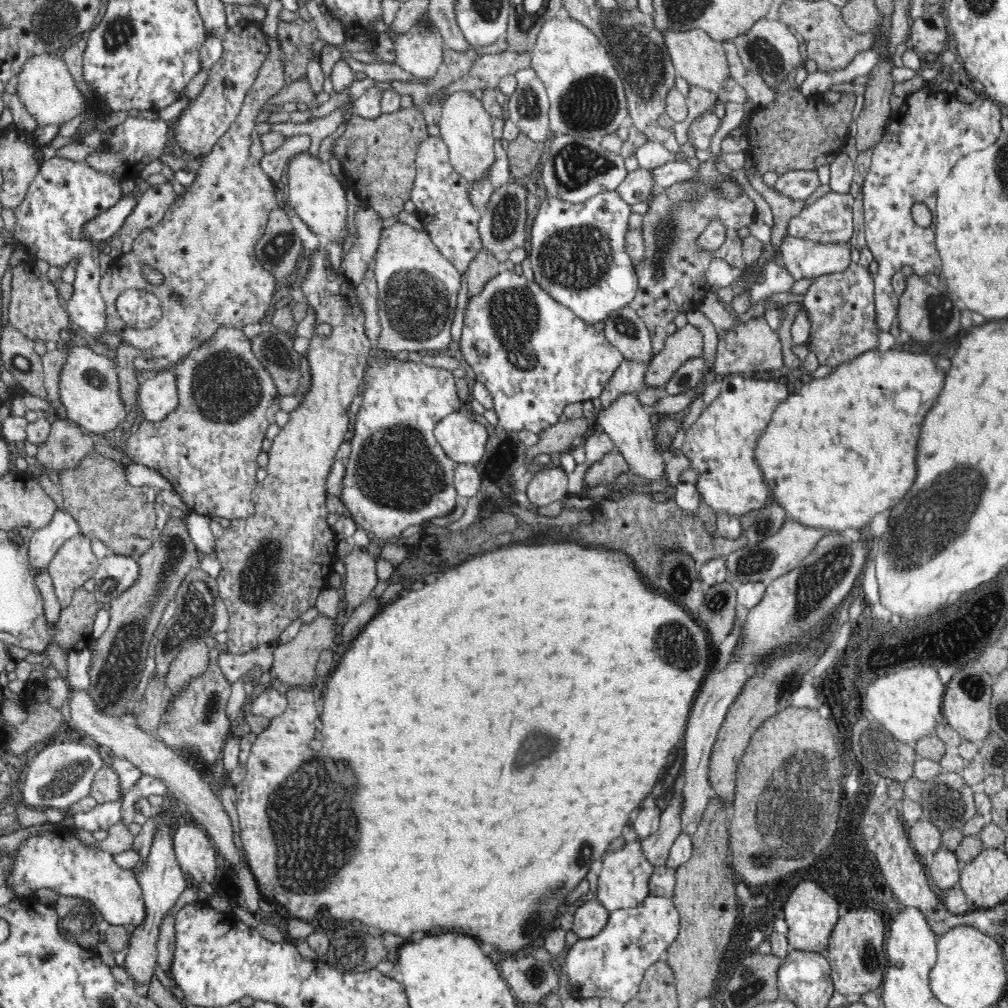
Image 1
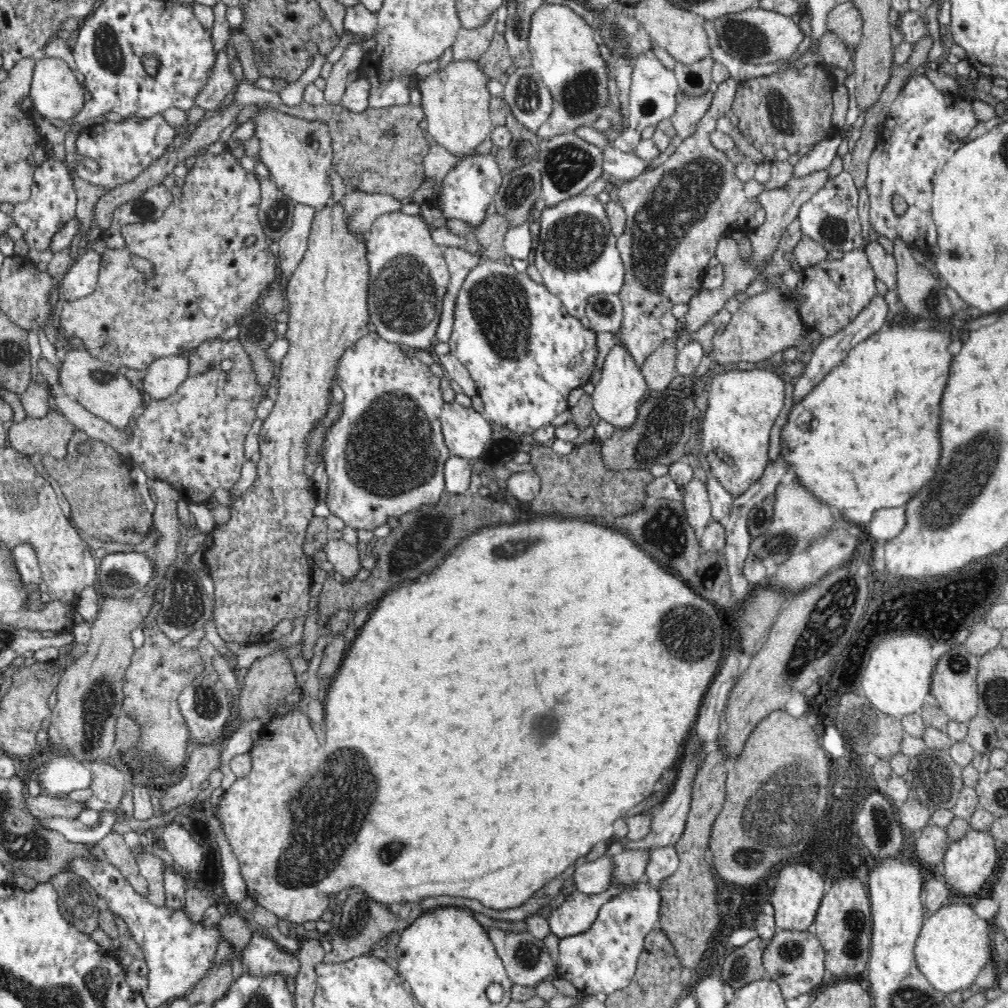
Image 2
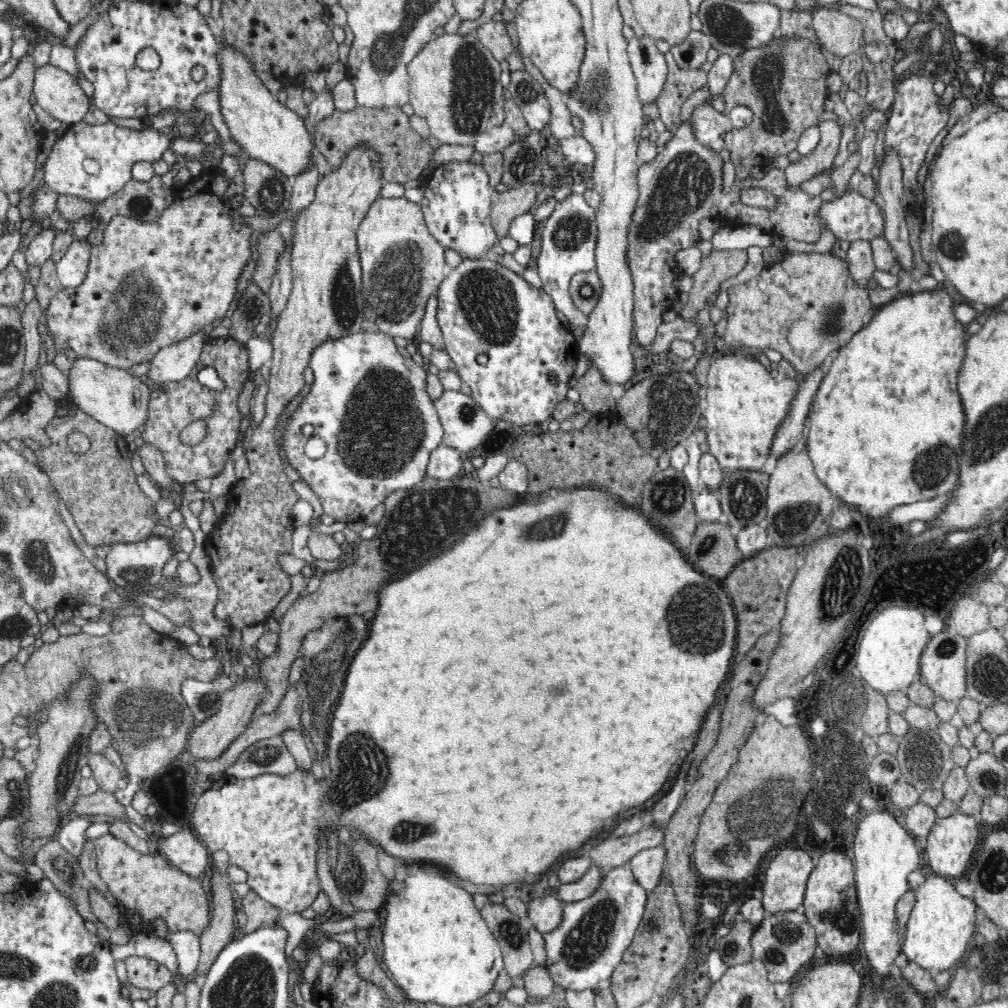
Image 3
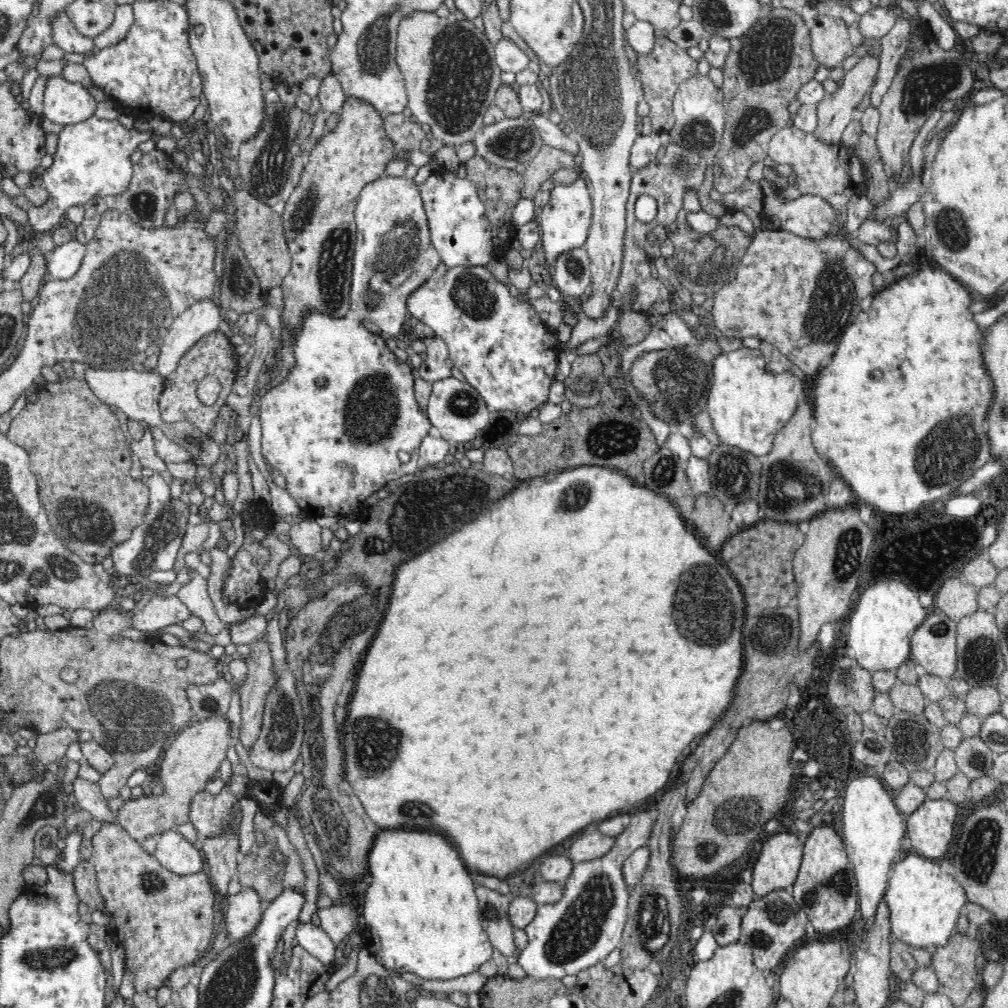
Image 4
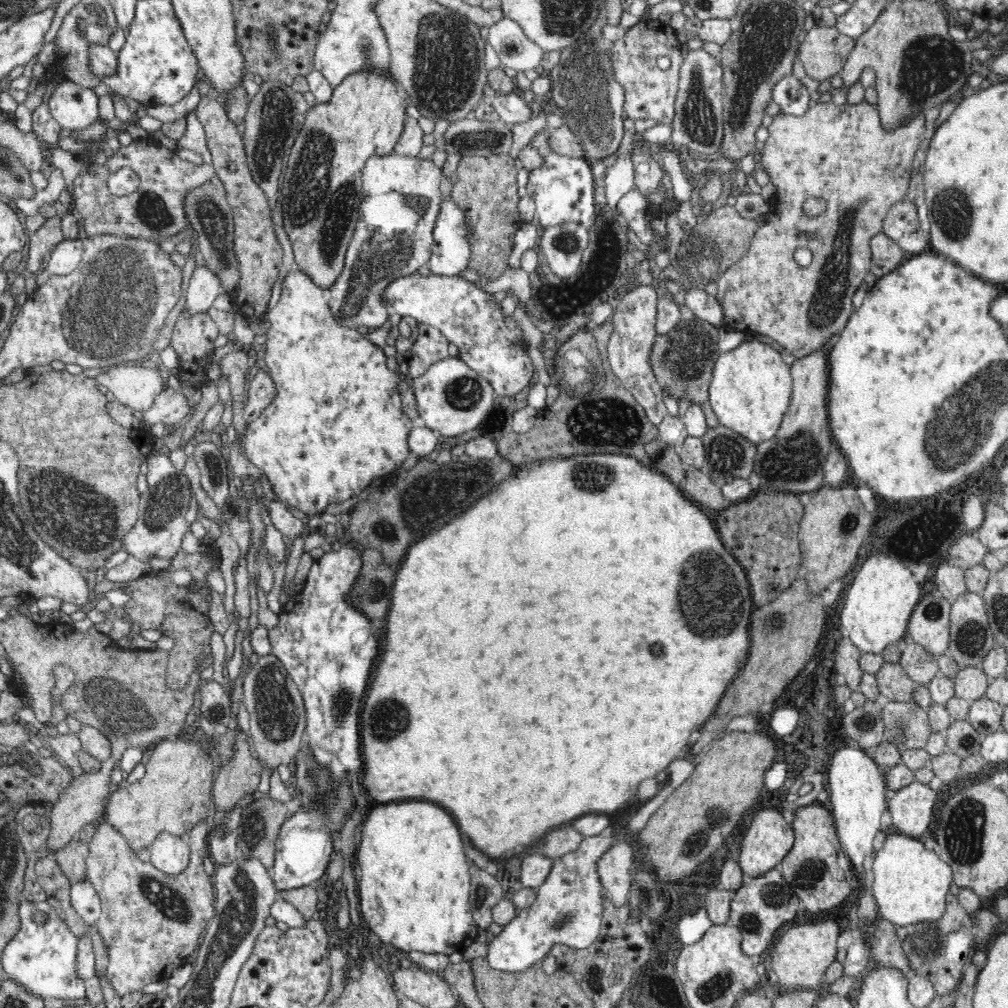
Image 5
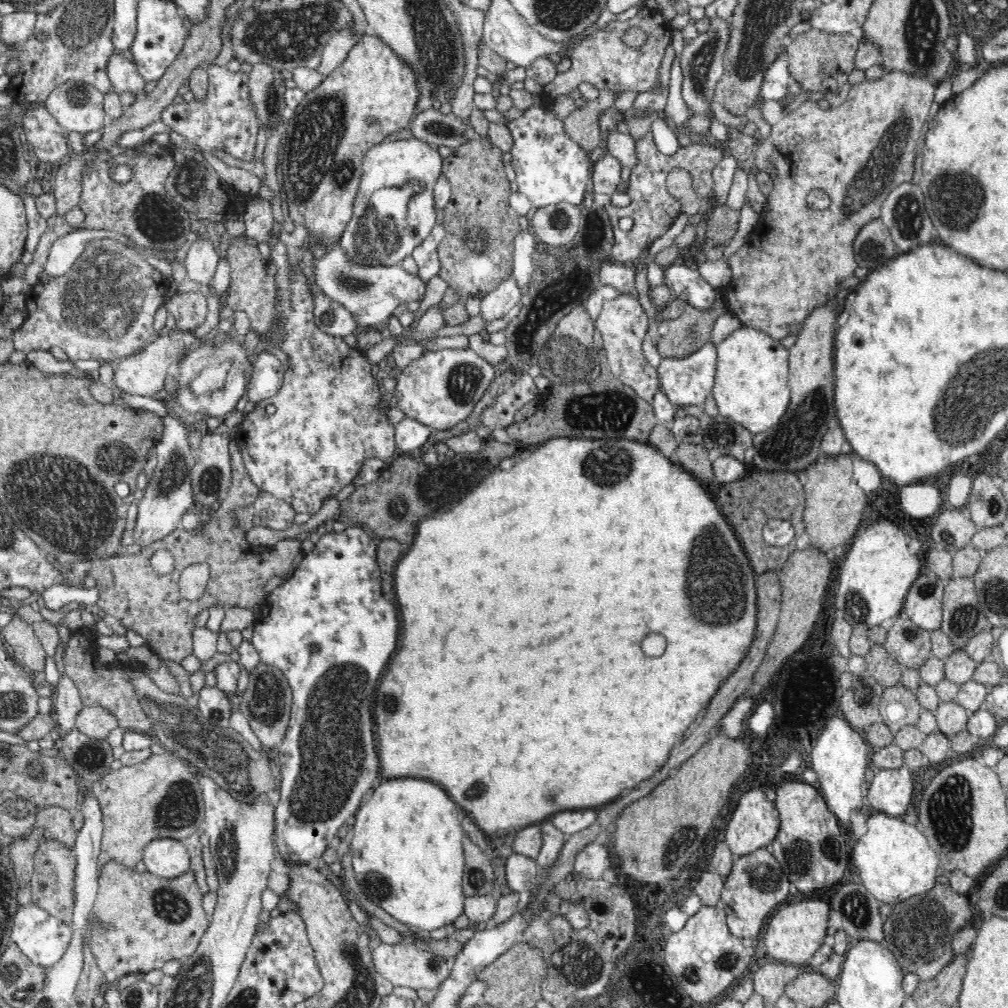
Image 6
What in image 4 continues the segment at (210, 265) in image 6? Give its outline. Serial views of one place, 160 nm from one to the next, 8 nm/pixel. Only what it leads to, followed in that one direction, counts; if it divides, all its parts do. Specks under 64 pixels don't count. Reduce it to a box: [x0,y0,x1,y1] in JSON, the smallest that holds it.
[156,298,223,378]

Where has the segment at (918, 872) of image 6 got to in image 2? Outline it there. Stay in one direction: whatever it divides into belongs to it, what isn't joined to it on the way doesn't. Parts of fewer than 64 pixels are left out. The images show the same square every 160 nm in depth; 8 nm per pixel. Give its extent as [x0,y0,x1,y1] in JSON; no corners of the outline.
[914,903,1000,997]

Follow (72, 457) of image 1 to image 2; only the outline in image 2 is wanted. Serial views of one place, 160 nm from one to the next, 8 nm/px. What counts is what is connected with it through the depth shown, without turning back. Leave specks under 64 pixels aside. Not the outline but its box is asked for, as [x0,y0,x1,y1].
[7,404,77,459]

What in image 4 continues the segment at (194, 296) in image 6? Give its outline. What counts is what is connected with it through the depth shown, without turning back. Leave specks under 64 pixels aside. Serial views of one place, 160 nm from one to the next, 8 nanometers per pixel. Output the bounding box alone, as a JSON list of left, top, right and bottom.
[159,330,238,434]

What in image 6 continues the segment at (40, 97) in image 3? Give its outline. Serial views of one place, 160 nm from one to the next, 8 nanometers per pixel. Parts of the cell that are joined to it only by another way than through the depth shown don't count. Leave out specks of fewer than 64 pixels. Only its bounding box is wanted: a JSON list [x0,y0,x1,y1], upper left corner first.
[44,80,105,133]

